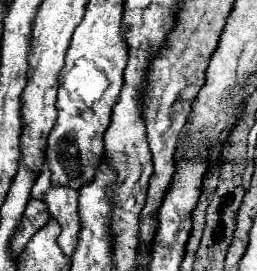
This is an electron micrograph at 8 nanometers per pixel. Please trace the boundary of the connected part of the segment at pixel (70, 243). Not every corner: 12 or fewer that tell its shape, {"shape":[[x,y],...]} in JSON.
{"shape":[[52,185],[44,201],[62,233],[58,243],[74,253],[80,219],[78,191]]}

